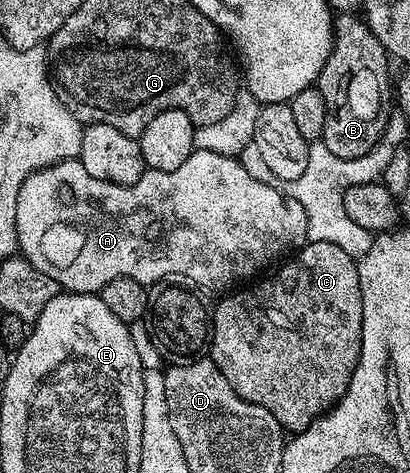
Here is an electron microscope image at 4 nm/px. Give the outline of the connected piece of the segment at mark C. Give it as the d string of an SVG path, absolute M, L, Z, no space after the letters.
M310 240L308 243L302 245L300 249L296 250L280 268L281 267L282 269L279 270L278 273L270 272L268 275L265 275L270 275L270 277L262 276L256 283L246 284L244 287L233 291L238 291L238 293L230 292L228 295L225 295L230 295L230 297L223 298L218 305L215 305L215 308L212 310L213 323L207 353L212 361L217 364L219 371L227 379L227 383L231 383L231 387L235 387L235 391L244 401L250 401L259 407L267 407L267 411L271 411L271 415L275 415L275 419L281 424L282 430L303 431L312 421L317 420L322 413L329 412L329 410L340 401L342 395L344 395L347 387L351 383L351 375L355 371L357 360L361 354L363 299L361 298L361 288L359 287L357 261L347 251L343 251L343 247L335 247L335 243Z

